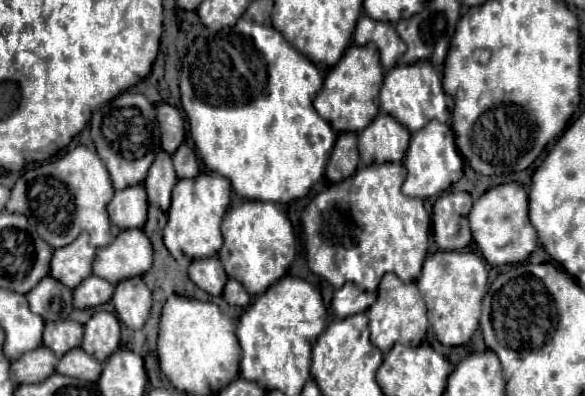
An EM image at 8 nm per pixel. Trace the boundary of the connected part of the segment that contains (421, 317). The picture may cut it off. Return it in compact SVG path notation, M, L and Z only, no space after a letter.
M394 272L384 274L378 286L378 300L368 308L370 318L370 342L382 352L388 352L396 342L404 346L418 346L428 330L428 308L414 282L402 282Z

